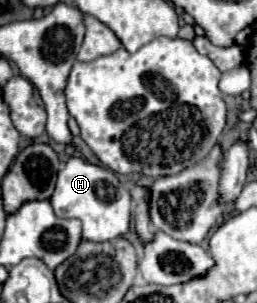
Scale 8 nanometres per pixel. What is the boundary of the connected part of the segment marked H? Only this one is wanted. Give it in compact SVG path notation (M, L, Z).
M69 158L63 170L57 174L57 186L49 198L53 212L59 218L79 218L83 224L83 240L105 242L123 236L129 230L131 218L131 194L117 180L115 172L95 166L83 158Z

